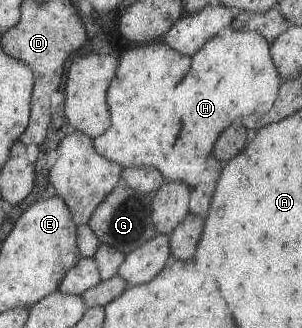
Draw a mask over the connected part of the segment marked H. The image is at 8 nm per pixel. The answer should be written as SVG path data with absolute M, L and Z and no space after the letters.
M230 24L188 57L188 70L184 72L184 78L176 82L176 94L172 94L172 108L176 110L178 132L176 138L172 138L172 146L168 146L168 154L164 154L164 166L160 166L160 174L164 181L183 182L188 186L187 207L190 213L203 219L207 215L216 181L224 165L211 155L218 135L230 123L239 121L246 114L268 112L276 100L281 83L269 53L268 41L254 31L234 30Z

